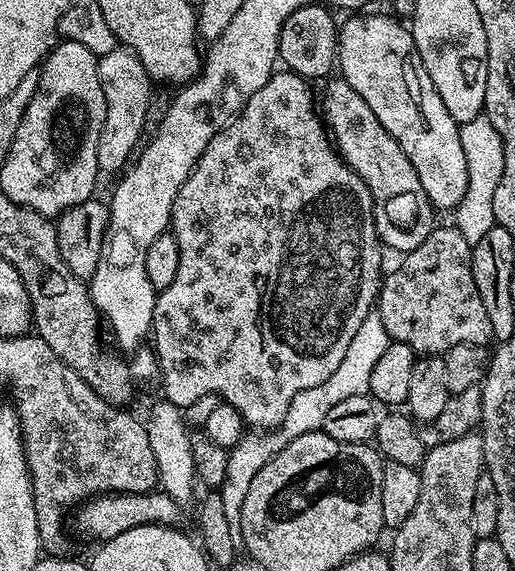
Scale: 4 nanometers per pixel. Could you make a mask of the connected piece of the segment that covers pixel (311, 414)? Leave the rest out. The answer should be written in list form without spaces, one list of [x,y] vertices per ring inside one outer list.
[[[371,314],[363,318],[363,326],[355,330],[355,338],[351,338],[351,346],[347,346],[347,354],[343,354],[343,362],[335,369],[335,374],[327,378],[327,382],[319,382],[319,386],[311,386],[311,390],[299,390],[295,398],[289,400],[287,414],[276,429],[277,440],[260,440],[260,435],[242,435],[240,442],[228,449],[229,461],[225,471],[225,480],[221,483],[220,494],[223,498],[223,514],[227,518],[227,526],[230,530],[231,542],[237,546],[241,544],[241,511],[243,510],[243,498],[247,498],[247,490],[251,490],[251,482],[267,462],[275,458],[284,450],[286,444],[290,444],[295,438],[299,438],[308,432],[318,431],[324,425],[328,412],[343,398],[355,398],[364,396],[369,391],[371,382],[371,370],[375,370],[375,362],[379,362],[383,350],[387,350],[390,343],[387,330],[383,326],[380,316]]]

